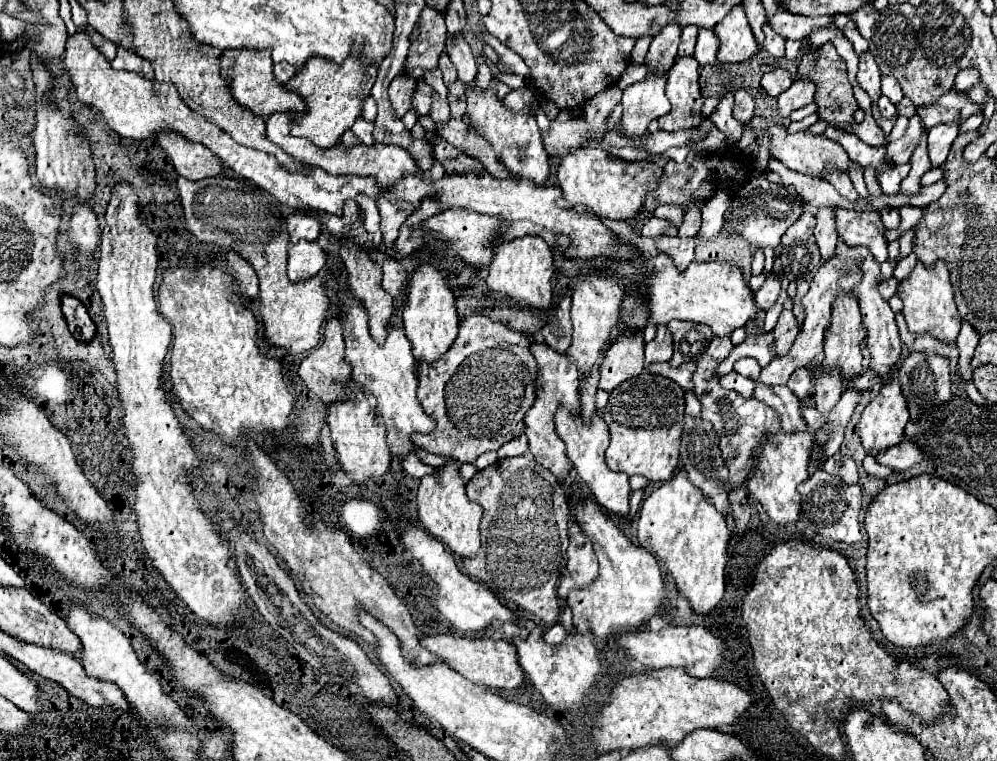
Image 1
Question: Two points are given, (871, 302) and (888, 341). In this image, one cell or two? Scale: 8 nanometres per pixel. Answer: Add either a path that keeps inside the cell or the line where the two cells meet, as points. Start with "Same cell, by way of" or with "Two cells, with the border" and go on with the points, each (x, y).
Same cell, by way of (878, 322), (884, 333)

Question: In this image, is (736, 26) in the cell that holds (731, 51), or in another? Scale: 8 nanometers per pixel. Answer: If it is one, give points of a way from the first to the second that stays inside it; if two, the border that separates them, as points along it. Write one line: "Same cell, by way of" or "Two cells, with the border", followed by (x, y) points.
Same cell, by way of (732, 36)

